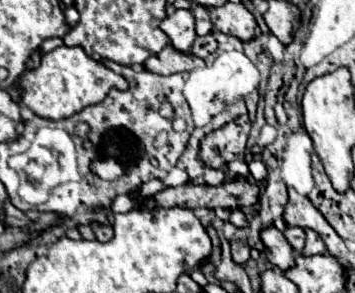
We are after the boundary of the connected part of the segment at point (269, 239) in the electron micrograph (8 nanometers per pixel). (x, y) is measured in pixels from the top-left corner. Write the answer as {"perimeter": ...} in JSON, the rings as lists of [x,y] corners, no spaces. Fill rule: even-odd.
{"perimeter":[[[267,227],[263,233],[261,233],[261,239],[267,247],[267,259],[279,267],[281,271],[287,271],[295,265],[295,249],[289,245],[289,241],[285,239],[285,235],[275,229],[275,227]]]}

